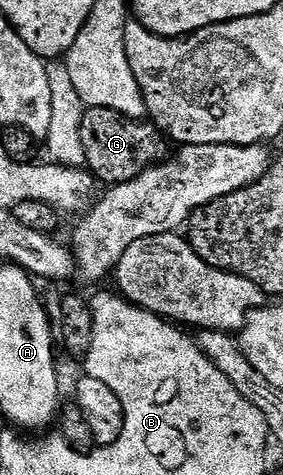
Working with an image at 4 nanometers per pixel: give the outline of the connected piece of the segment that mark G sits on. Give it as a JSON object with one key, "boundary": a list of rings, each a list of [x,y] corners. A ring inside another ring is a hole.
{"boundary":[[[88,106],[79,132],[86,155],[84,168],[92,173],[98,182],[106,181],[104,184],[109,187],[135,179],[144,169],[151,168],[158,161],[166,160],[171,149],[165,134],[159,132],[148,120],[136,121],[107,107]]]}

